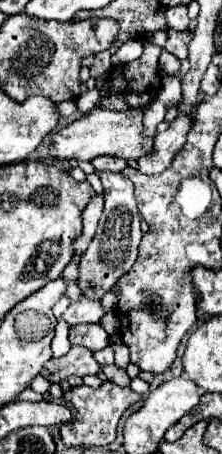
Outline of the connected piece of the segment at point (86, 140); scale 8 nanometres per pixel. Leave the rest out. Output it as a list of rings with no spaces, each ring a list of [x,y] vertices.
[[[92,109],[82,115],[78,121],[64,127],[54,135],[54,145],[50,145],[50,153],[56,159],[78,159],[90,161],[100,155],[124,157],[138,161],[140,157],[154,151],[154,139],[144,135],[144,111],[142,109],[124,109],[124,111],[108,111],[108,109]]]

